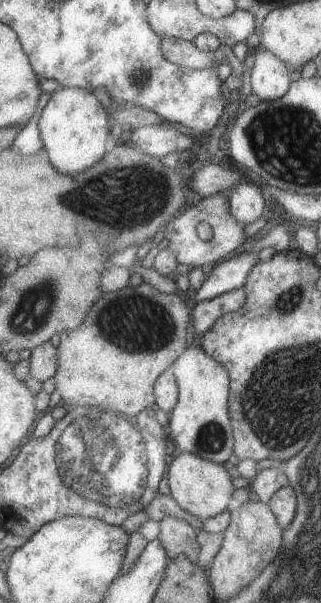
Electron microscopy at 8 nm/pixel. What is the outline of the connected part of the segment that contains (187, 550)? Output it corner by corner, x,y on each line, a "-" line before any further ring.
165,515
159,521
158,539
162,542
168,557
186,556
197,565
199,545
195,530
184,520

